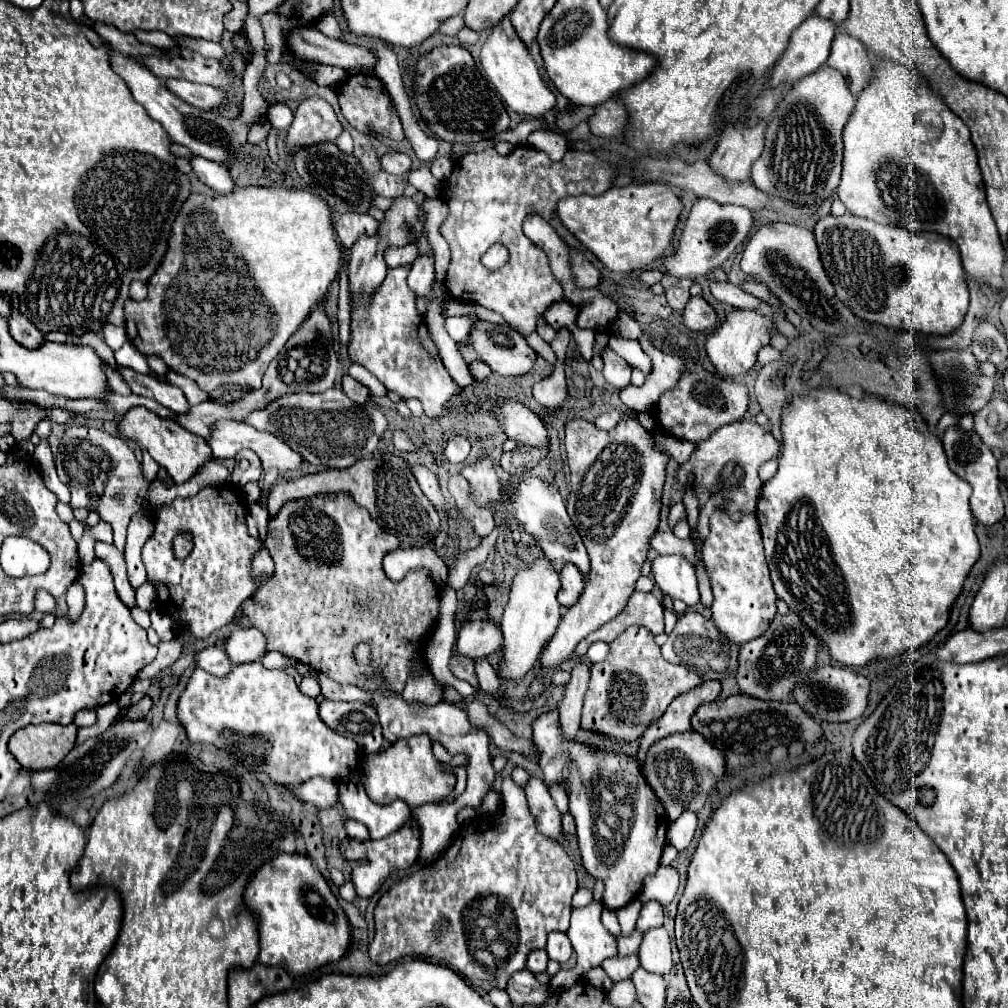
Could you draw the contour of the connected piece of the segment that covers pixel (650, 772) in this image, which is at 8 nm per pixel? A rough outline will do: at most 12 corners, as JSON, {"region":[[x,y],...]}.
{"region":[[671,734],[647,752],[647,784],[675,820],[699,812],[725,778],[701,734]]}

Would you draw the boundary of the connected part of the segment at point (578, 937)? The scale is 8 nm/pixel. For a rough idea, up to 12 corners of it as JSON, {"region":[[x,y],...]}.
{"region":[[601,902],[571,912],[567,936],[577,954],[571,970],[551,978],[553,990],[583,980],[617,956],[601,924]]}

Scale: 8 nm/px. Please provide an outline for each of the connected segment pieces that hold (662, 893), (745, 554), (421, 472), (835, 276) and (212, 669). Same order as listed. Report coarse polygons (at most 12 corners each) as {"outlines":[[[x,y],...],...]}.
{"outlines":[[[675,866],[645,878],[639,900],[667,906],[679,888]],[[755,514],[709,518],[701,560],[713,622],[743,646],[777,596]],[[413,466],[423,494],[437,510],[447,510],[437,478],[425,466]],[[853,214],[815,240],[839,300],[893,330],[961,326],[953,240]],[[223,648],[197,654],[197,666],[213,676],[227,676],[233,662]]]}

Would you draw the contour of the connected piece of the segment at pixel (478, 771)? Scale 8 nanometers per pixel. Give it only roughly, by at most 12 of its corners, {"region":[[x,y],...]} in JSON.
{"region":[[373,692],[383,738],[427,732],[469,756],[459,808],[481,808],[493,790],[487,732],[461,706],[407,704]]}

